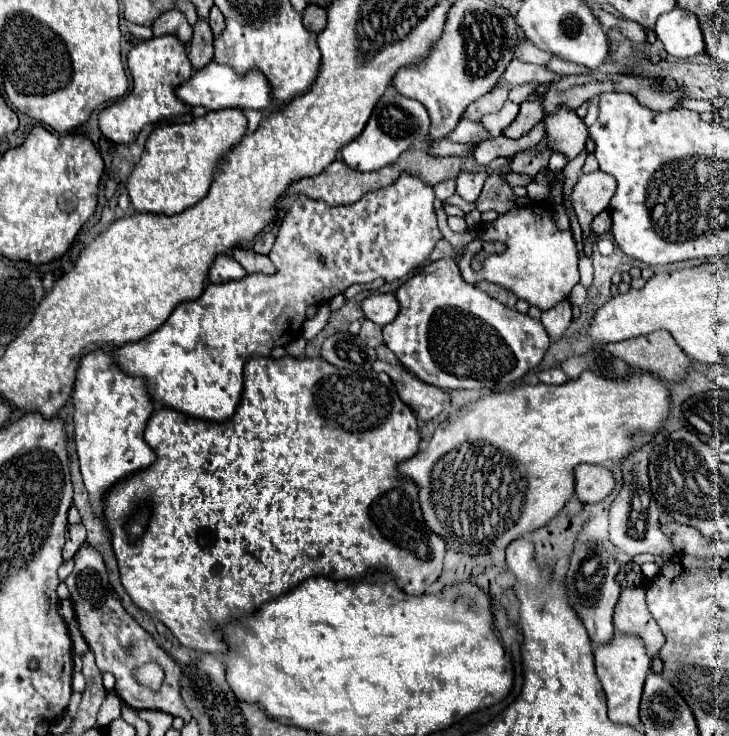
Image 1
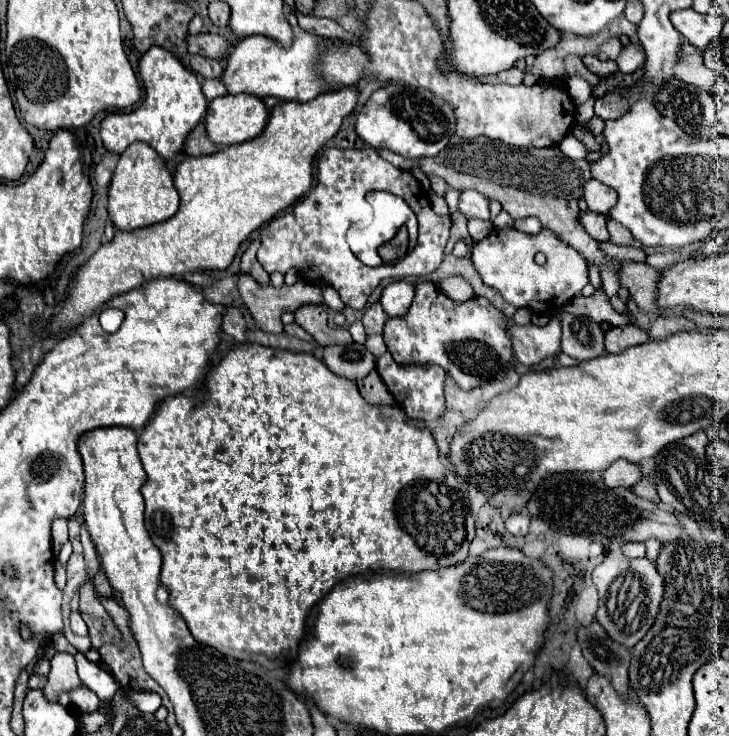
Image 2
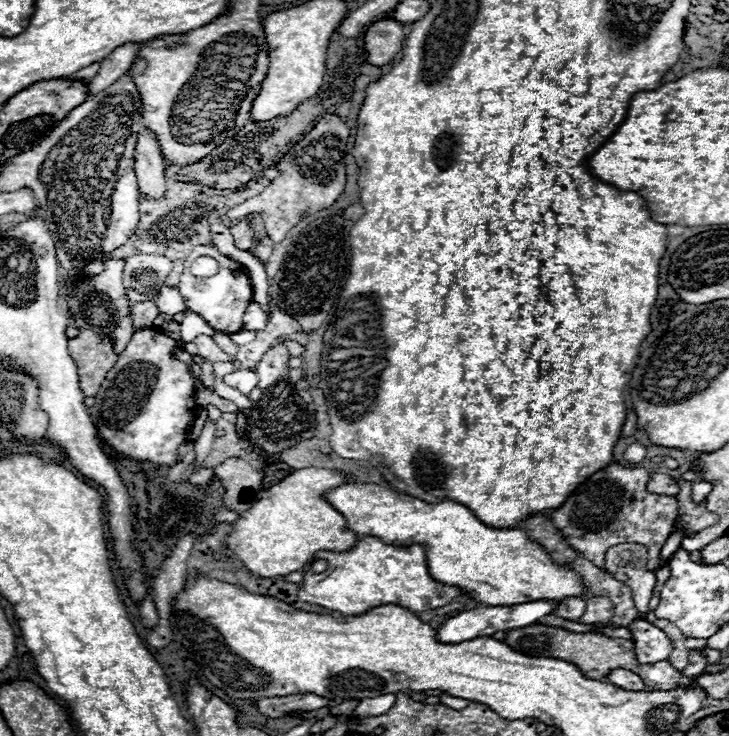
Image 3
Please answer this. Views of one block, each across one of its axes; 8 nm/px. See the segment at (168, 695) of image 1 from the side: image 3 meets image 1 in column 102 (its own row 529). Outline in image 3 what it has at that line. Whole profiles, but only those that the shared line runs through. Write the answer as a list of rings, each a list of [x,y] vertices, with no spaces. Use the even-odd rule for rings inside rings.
[[[610,464],[604,470],[592,474],[570,498],[554,512],[548,514],[552,524],[568,536],[568,542],[594,566],[606,570],[608,548],[624,542],[640,542],[648,548],[648,570],[658,570],[668,564],[660,558],[660,550],[672,532],[674,518],[678,516],[678,502],[672,496],[652,494],[646,490],[650,470],[646,468],[624,468]]]

